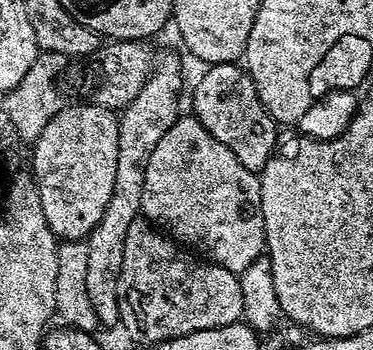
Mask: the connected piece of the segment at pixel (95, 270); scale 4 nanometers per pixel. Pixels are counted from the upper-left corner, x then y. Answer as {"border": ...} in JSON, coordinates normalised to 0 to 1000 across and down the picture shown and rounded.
{"border":[[[434,157],[410,171],[402,217],[391,240],[354,277],[354,289],[322,320],[316,343],[316,411],[311,414],[311,517],[300,526],[300,563],[290,571],[290,597],[279,597],[279,620],[247,654],[228,686],[236,700],[236,860],[257,883],[257,906],[276,937],[319,920],[316,817],[322,814],[322,769],[332,757],[332,674],[343,669],[343,643],[375,623],[381,566],[386,563],[386,483],[397,483],[397,449],[408,449],[408,426],[429,414],[429,391],[461,369],[461,357],[483,337],[477,317],[477,269],[488,260],[488,180],[466,157]]]}

